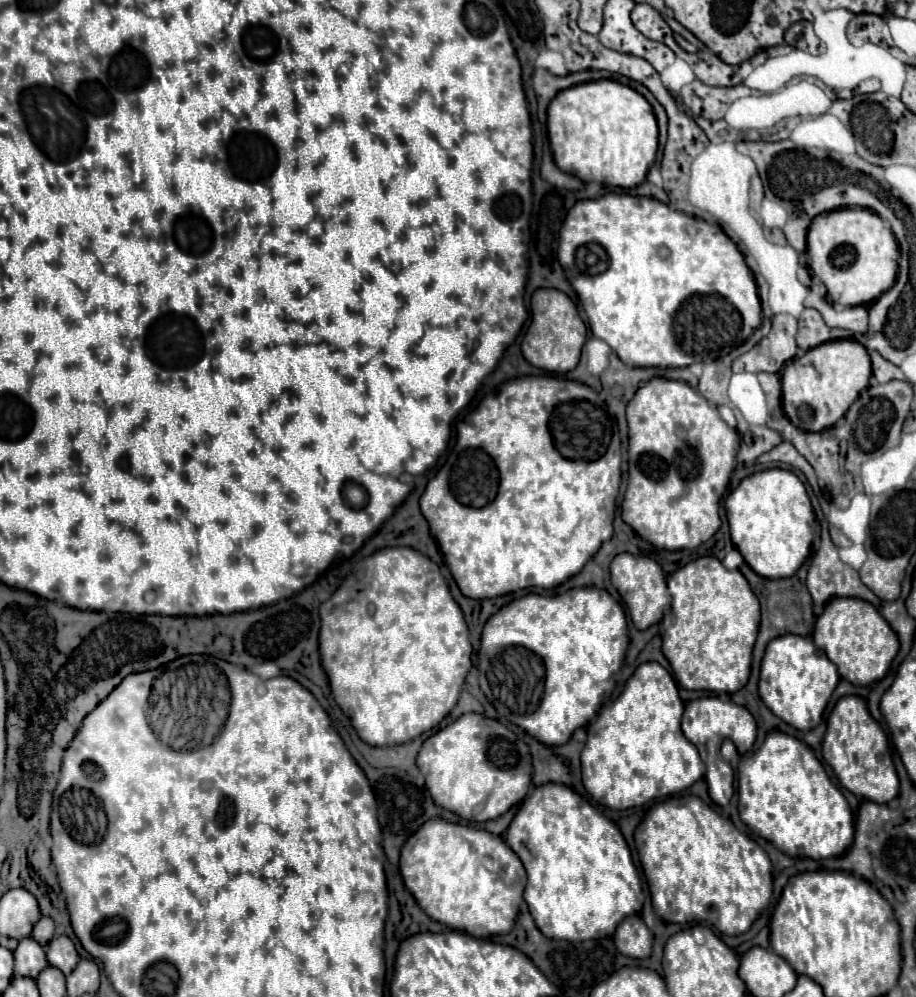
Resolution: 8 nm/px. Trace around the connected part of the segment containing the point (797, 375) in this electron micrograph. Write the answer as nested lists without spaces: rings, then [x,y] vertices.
[[[836,340],[836,342],[826,342],[814,350],[810,350],[802,360],[792,360],[786,364],[782,370],[782,406],[790,422],[806,432],[822,432],[830,426],[834,426],[846,410],[856,402],[860,396],[860,390],[868,388],[868,380],[872,376],[872,366],[870,366],[870,356],[868,350],[856,342],[856,340]]]

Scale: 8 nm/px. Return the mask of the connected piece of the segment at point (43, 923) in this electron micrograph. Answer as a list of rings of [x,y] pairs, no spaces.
[[[42,916],[42,918],[36,922],[36,926],[34,926],[32,938],[34,938],[38,944],[46,946],[46,944],[54,938],[54,922],[52,922],[52,918]]]

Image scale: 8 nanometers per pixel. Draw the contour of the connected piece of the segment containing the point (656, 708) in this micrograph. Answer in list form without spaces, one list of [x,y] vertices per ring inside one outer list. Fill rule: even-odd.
[[[656,662],[638,666],[634,676],[626,682],[626,688],[620,698],[610,708],[600,710],[598,718],[592,724],[594,730],[588,732],[588,742],[582,750],[582,782],[588,794],[602,806],[614,810],[628,810],[642,806],[650,800],[682,792],[694,782],[698,782],[704,776],[704,764],[696,746],[688,742],[682,734],[682,714],[684,702],[680,700],[678,686],[670,672]]]

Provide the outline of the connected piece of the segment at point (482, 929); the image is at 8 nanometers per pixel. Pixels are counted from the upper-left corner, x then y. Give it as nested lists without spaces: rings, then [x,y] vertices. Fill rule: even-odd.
[[[440,818],[424,822],[420,830],[408,838],[400,856],[400,874],[406,888],[414,894],[420,908],[432,920],[454,930],[462,930],[474,938],[488,938],[510,932],[516,922],[522,892],[526,886],[526,870],[520,858],[500,838],[484,830],[470,830],[458,824],[450,824]]]

